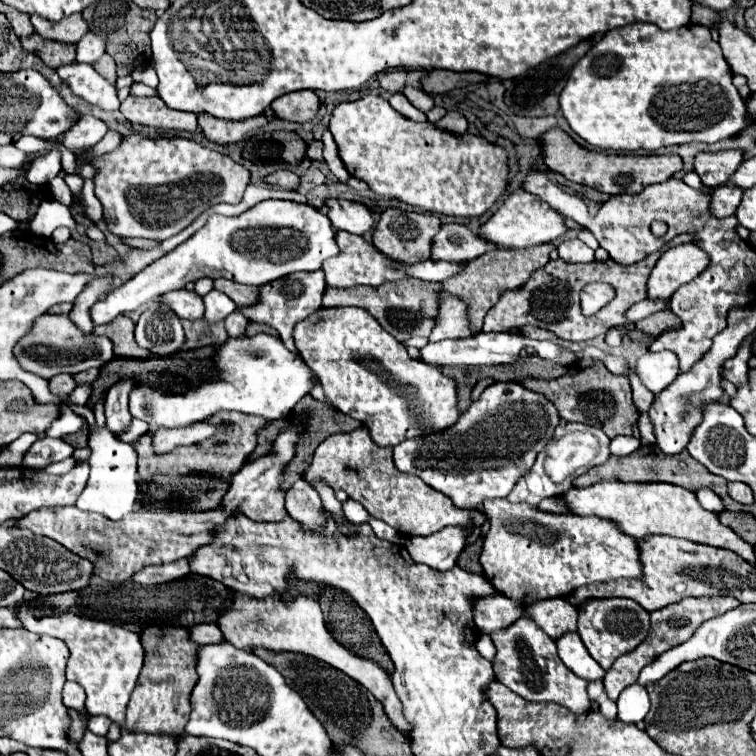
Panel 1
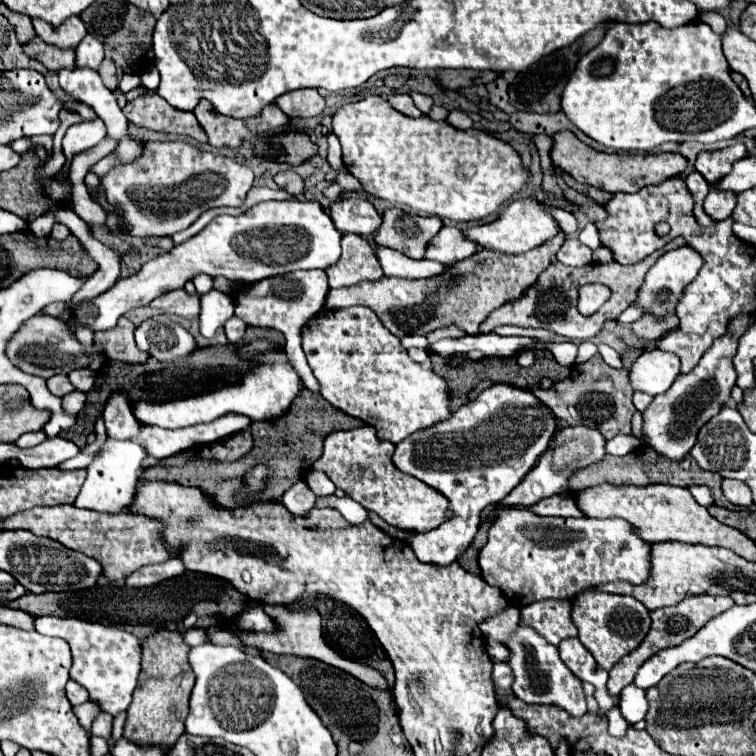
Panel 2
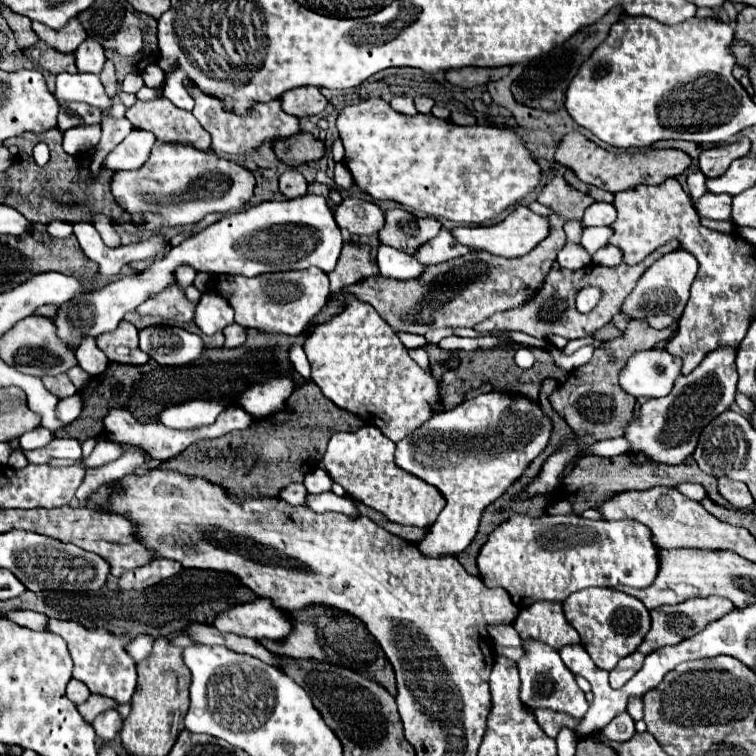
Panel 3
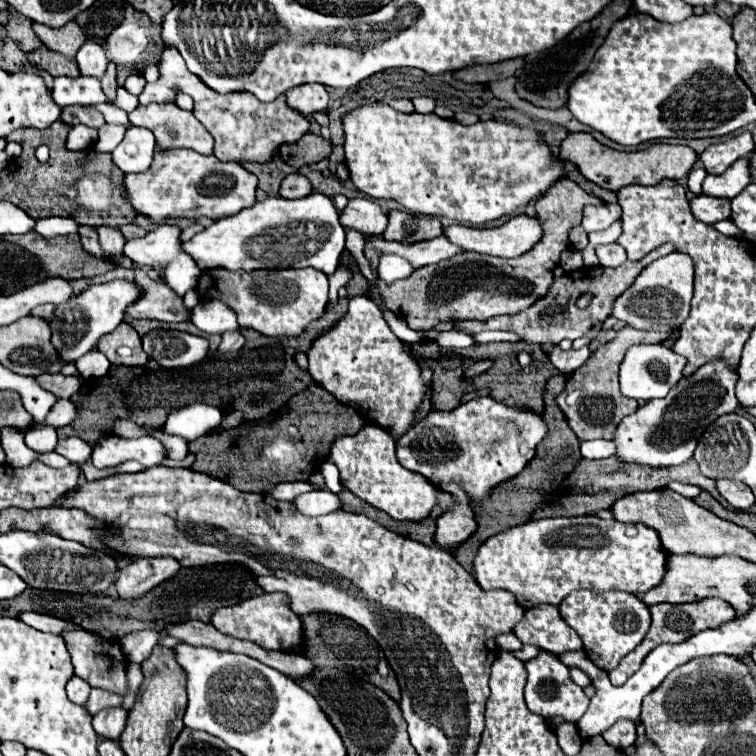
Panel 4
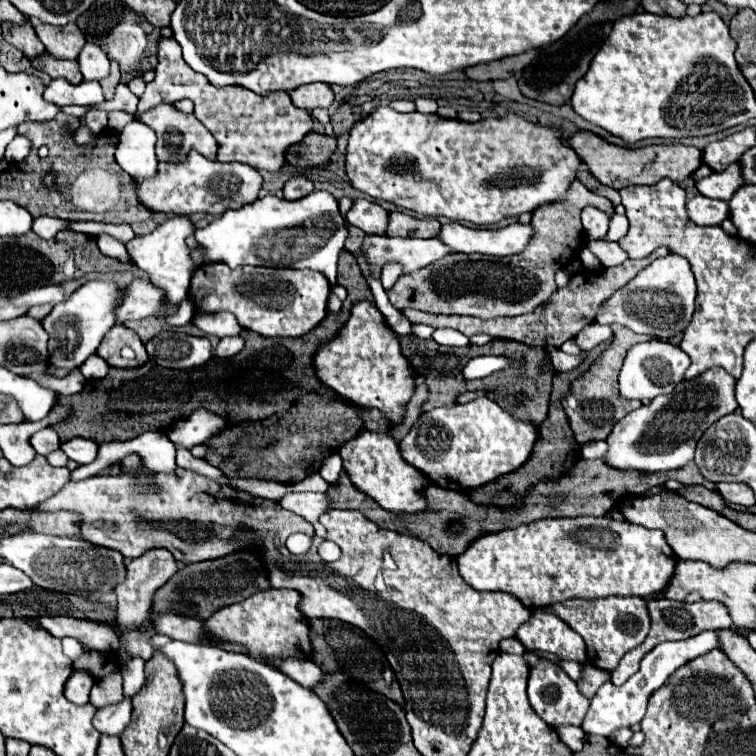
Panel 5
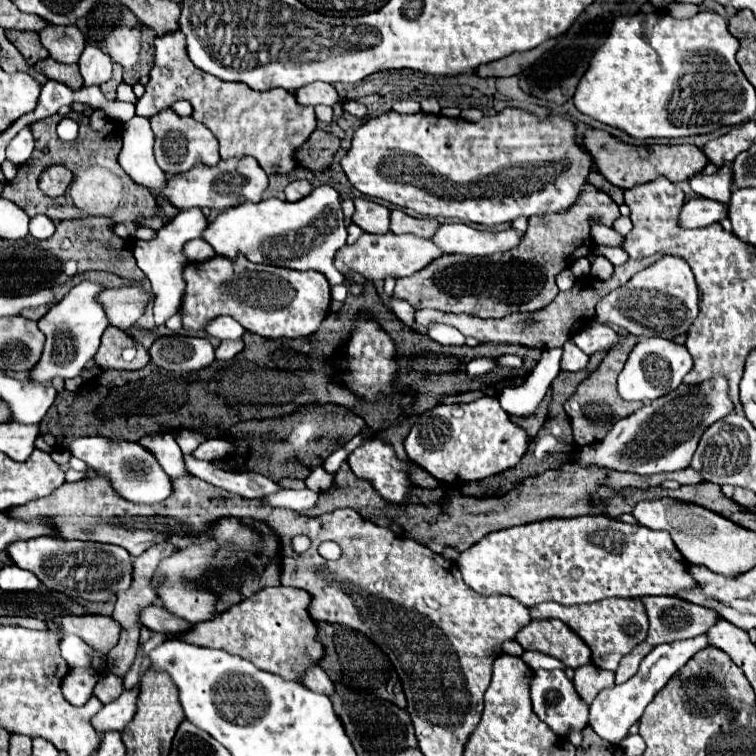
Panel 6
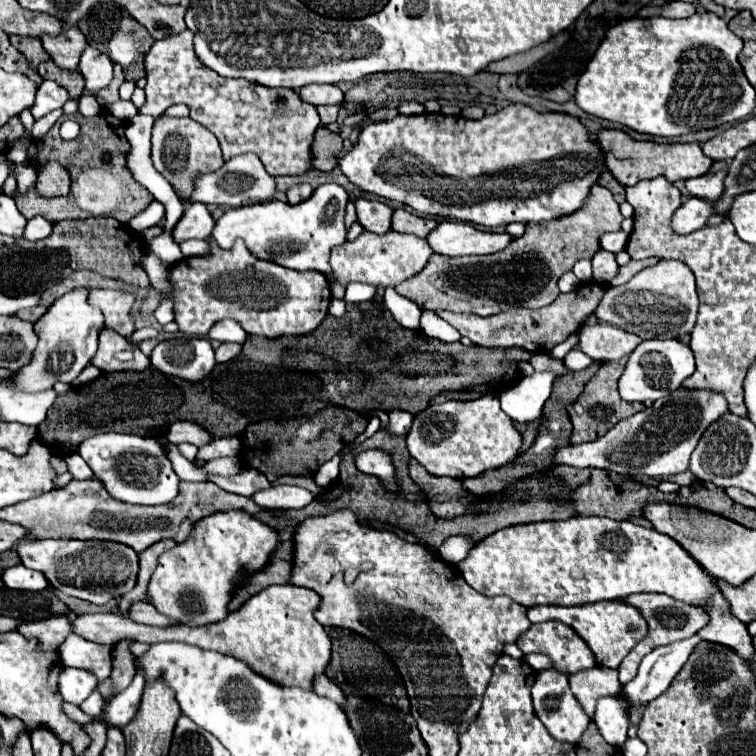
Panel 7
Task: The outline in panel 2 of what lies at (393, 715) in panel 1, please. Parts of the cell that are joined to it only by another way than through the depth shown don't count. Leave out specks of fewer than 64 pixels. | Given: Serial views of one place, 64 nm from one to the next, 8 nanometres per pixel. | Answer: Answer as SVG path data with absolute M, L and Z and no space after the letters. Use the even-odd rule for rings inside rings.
M262 604L262 606L264 606L264 610L268 610L268 616L276 622L276 630L272 634L236 634L244 642L244 646L252 646L252 648L258 648L258 650L268 650L268 652L274 652L274 654L294 654L294 656L304 656L304 658L316 658L316 660L320 660L324 664L336 666L336 668L352 674L354 678L358 678L366 686L390 692L384 676L376 668L354 662L354 660L348 660L342 654L336 654L336 650L332 650L328 646L328 642L326 642L326 638L322 634L322 626L320 626L322 618L320 618L318 610L314 610L314 608L290 610L286 606L272 606L272 604Z

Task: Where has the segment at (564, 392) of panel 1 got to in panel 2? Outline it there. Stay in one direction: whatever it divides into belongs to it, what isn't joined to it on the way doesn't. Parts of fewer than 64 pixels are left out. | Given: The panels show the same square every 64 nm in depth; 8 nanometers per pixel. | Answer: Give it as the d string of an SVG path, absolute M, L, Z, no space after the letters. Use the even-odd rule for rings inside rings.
M600 354L584 364L574 364L570 378L554 382L546 390L540 384L528 386L528 390L532 390L532 394L540 398L556 414L558 420L564 420L570 426L592 422L606 440L618 434L630 434L630 420L636 408L632 404L632 388L628 386L628 370L610 368Z

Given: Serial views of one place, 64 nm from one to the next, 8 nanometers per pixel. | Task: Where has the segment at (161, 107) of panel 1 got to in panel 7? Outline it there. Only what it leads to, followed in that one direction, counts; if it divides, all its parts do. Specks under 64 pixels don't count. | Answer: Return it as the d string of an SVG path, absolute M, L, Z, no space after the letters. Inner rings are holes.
M164 114L156 118L152 128L152 162L182 198L188 198L198 174L214 172L224 164L216 136L212 136L202 124L192 118L168 118Z

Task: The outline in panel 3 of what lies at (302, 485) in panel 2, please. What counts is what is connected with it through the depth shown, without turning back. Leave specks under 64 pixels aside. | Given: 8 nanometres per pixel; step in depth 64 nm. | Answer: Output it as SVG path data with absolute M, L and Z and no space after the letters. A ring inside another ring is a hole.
M290 484L288 488L284 488L282 492L280 492L280 498L282 500L286 500L288 504L296 504L296 506L300 506L300 504L304 504L304 500L306 500L306 488L304 488L304 484Z

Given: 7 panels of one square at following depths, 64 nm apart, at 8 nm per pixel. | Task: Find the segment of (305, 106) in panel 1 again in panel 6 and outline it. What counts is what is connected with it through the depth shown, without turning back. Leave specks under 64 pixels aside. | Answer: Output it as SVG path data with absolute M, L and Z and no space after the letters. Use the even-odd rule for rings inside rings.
M314 82L314 84L302 86L296 90L294 96L302 106L318 106L318 104L332 106L338 100L334 86L326 84L326 82Z

